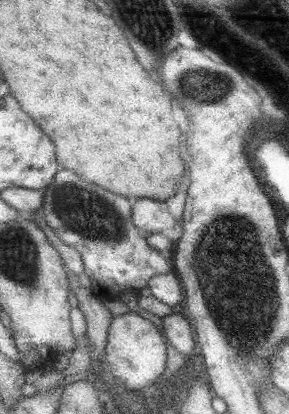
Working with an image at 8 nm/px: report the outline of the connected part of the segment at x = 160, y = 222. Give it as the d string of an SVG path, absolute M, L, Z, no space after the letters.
M140 198L132 201L132 220L144 236L175 226L165 201Z

